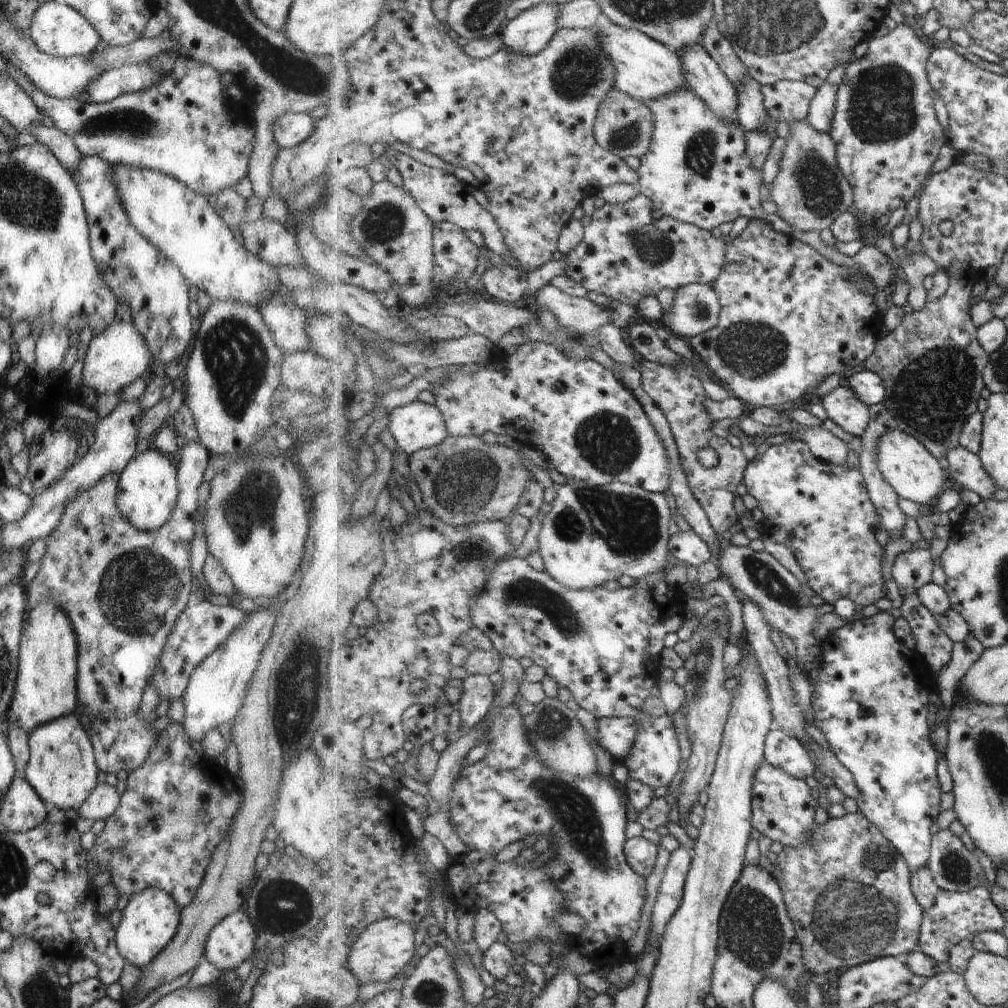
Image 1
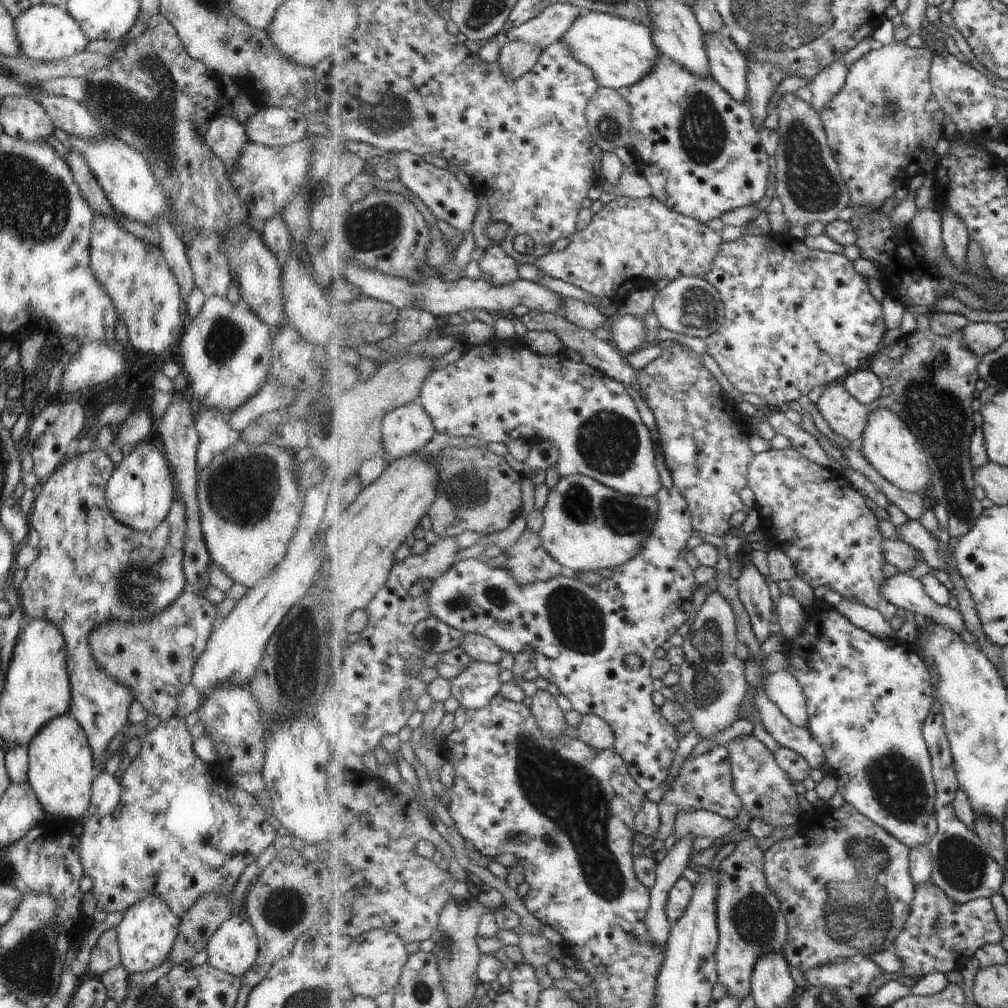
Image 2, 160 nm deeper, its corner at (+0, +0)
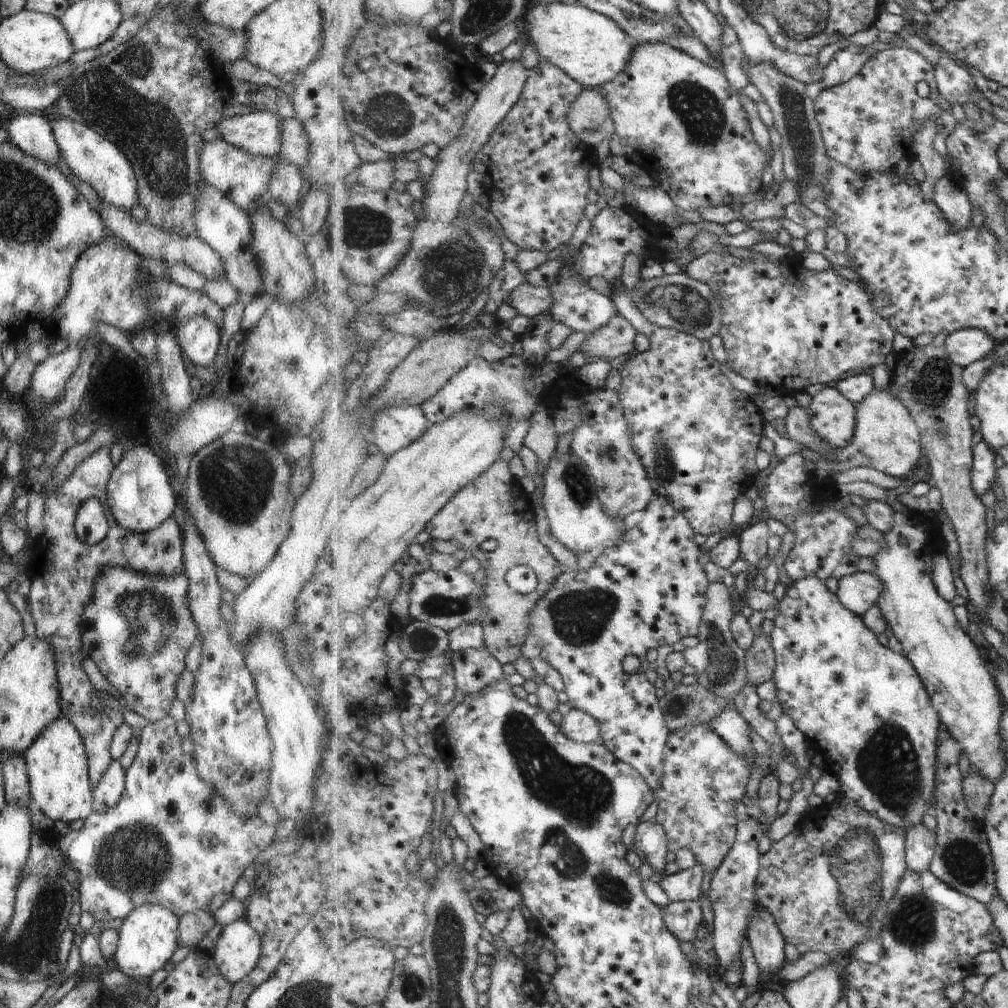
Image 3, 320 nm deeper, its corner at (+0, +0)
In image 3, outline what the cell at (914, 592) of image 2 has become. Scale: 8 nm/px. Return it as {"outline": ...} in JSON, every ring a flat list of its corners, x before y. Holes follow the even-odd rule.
{"outline":[[857,572,840,578,836,595,852,613,862,618,876,604,882,593,882,584,875,575]]}

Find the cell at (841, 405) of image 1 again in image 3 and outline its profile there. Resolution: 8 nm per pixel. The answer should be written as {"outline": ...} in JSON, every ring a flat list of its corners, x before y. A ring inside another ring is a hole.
{"outline":[[824,387,806,409,811,428,830,447,842,449,854,441,858,410,837,387]]}

